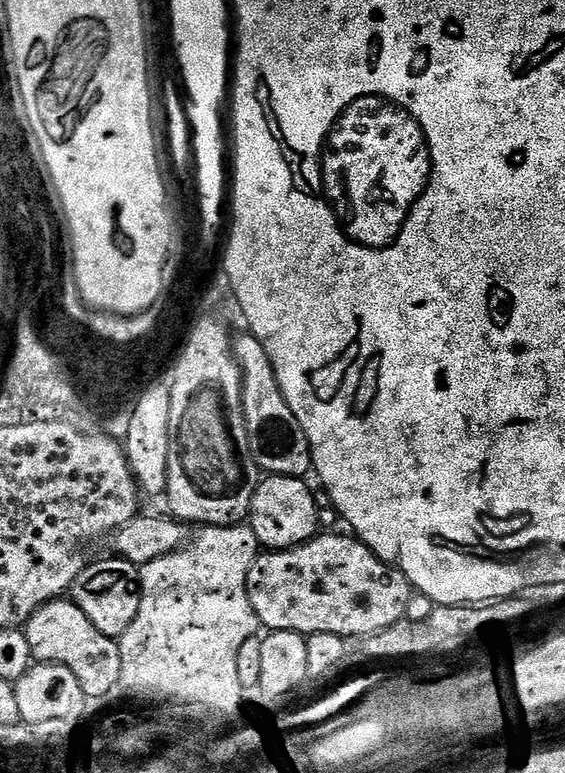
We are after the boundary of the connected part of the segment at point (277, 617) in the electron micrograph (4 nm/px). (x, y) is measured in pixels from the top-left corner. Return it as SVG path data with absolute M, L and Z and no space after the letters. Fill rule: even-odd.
M317 534L296 548L264 550L257 555L248 571L246 586L250 606L265 629L273 632L298 632L305 638L319 632L359 638L404 619L406 602L414 593L408 579L397 568L379 560L364 545L363 540L348 536Z

